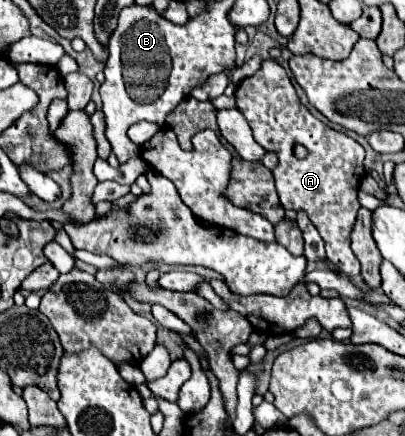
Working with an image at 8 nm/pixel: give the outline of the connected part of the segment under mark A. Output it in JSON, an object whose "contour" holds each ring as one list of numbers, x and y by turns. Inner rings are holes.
{"contour":[[274,59,262,61,260,69,252,77,240,81,236,91,236,107,248,119,254,139,266,151,278,153,280,163,272,173,284,209,304,209,326,243,328,261,350,277,358,275,360,263,350,249,348,233,352,233,352,225,360,209,356,193,364,175,364,147,346,133,336,131,316,119,300,103,286,69],[296,143,308,149,304,159,294,155]]}

